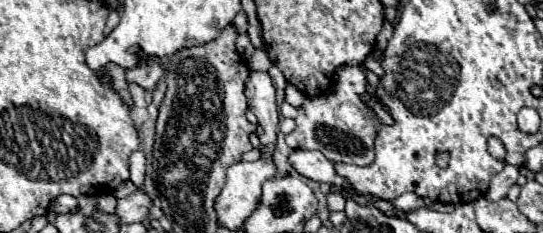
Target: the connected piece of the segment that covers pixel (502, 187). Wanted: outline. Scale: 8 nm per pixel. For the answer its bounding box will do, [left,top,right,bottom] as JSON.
[486,167,520,201]

